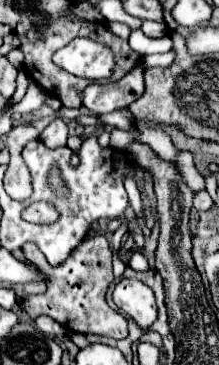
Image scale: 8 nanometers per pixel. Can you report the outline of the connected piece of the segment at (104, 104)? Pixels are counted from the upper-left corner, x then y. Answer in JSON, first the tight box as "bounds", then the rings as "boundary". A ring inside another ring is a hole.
{"bounds":[82,67,144,115],"boundary":[[[134,67],[130,73],[126,73],[116,83],[88,85],[82,105],[92,115],[104,115],[104,113],[112,113],[116,109],[126,109],[142,93],[144,93],[144,69]]]}

